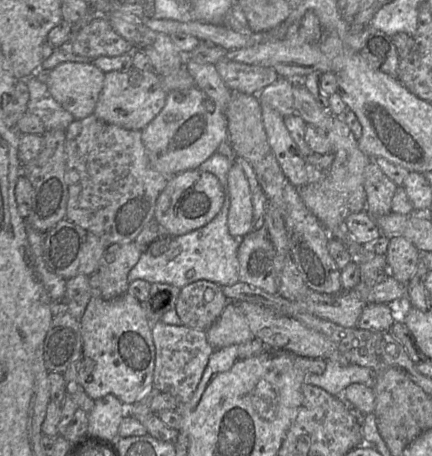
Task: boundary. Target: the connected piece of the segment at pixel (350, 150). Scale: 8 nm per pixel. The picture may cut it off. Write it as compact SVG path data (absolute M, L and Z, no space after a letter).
M298 82L292 83L295 114L299 115L305 123L326 131L332 142L332 151L335 156L331 167L325 171L321 180L297 188L302 201L318 221L325 229L332 228L345 223L345 219L351 214L366 209L364 171L372 159L359 149L357 139L342 119L327 108L321 107L303 85Z

